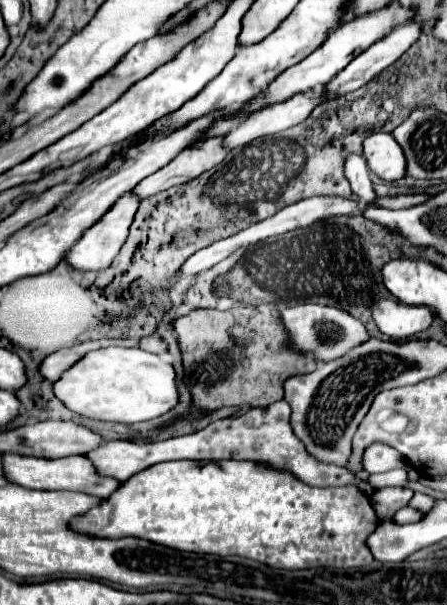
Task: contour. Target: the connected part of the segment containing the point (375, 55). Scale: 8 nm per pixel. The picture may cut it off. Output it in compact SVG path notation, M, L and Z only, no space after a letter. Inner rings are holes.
M413 21L409 25L397 27L395 33L389 33L387 37L371 45L367 51L355 57L339 75L335 75L331 83L327 83L329 85L327 89L331 89L329 99L363 87L377 73L395 63L419 39L419 35L421 35L421 23Z

